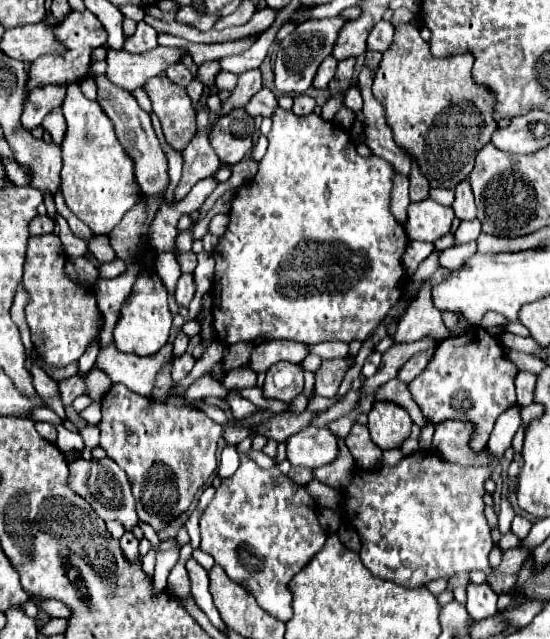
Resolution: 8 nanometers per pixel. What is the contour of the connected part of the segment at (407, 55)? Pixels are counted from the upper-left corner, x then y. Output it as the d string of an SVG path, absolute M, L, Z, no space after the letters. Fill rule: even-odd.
M404 23L396 27L392 47L388 47L388 51L382 53L382 61L376 69L372 93L384 105L388 125L394 133L394 141L410 157L418 159L420 169L428 179L430 187L454 189L460 181L464 181L474 167L474 157L486 143L490 143L492 133L498 129L498 121L492 115L496 107L496 95L488 87L482 87L472 79L472 65L472 53L434 57L430 53L428 43L420 37L420 29L412 23Z

